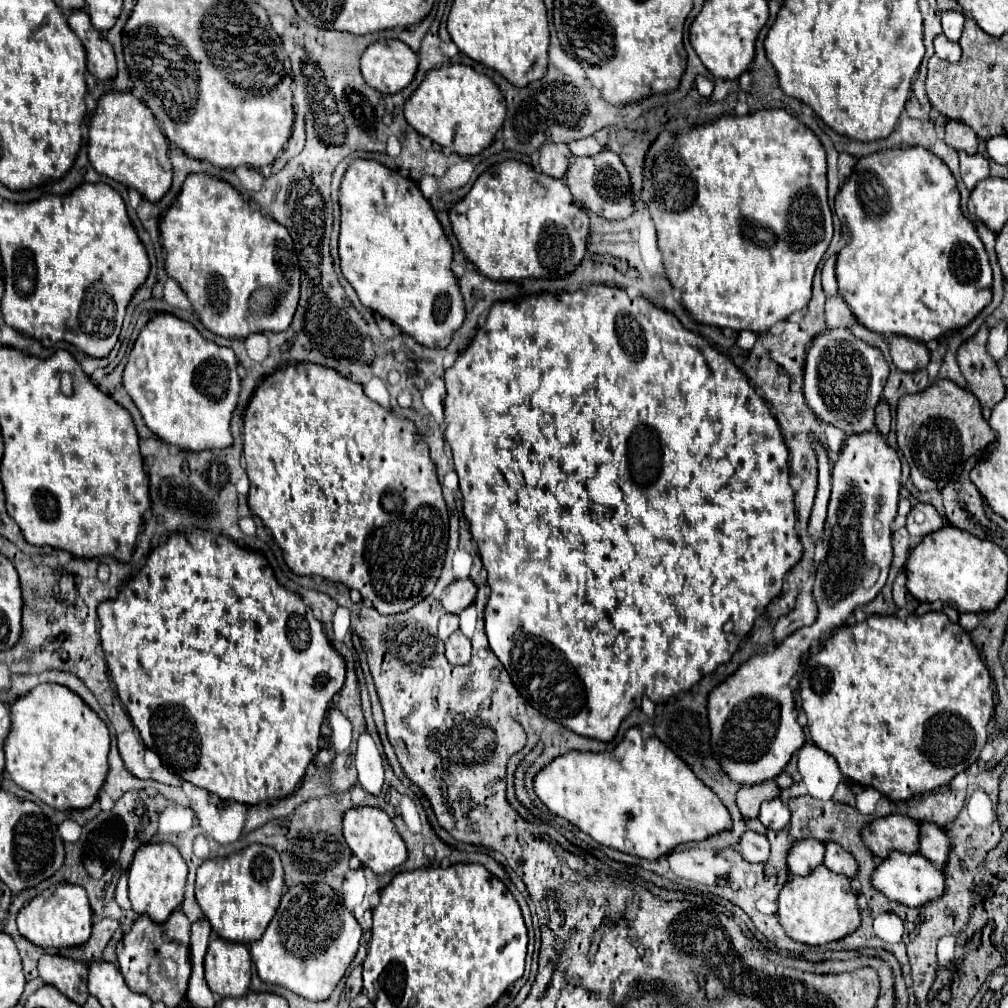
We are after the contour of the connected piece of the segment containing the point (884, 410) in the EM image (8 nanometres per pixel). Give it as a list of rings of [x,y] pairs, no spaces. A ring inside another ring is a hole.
[[[882,398],[880,404],[876,406],[876,426],[878,426],[882,436],[886,436],[890,432],[890,422],[892,422],[890,408],[888,408],[888,402]]]

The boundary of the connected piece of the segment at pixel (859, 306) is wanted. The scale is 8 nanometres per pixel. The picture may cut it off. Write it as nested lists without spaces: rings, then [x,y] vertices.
[[[892,148],[858,158],[836,196],[836,214],[846,242],[836,260],[838,292],[866,328],[928,342],[964,328],[992,300],[992,268],[984,244],[960,210],[960,192],[950,168],[926,148]]]

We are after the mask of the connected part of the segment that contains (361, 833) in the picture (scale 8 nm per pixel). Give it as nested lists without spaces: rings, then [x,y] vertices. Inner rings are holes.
[[[368,806],[350,808],[348,812],[344,812],[342,832],[344,832],[344,838],[350,846],[350,850],[354,852],[354,856],[358,856],[362,866],[368,866],[374,874],[386,874],[386,872],[398,868],[400,864],[404,864],[408,858],[406,846],[400,838],[400,834],[396,832],[390,816],[380,808],[368,808]]]

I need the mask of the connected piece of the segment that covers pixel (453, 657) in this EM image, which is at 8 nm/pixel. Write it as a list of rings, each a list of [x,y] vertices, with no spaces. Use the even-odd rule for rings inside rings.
[[[456,630],[446,642],[446,658],[454,666],[470,662],[470,640],[460,630]]]

